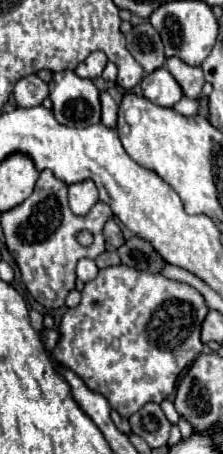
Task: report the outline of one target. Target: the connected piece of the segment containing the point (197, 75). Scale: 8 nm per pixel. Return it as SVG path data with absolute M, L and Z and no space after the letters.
M171 56L165 62L165 68L173 74L173 78L179 82L183 88L185 96L199 96L205 80L203 80L203 70L201 66L187 66L181 58Z

